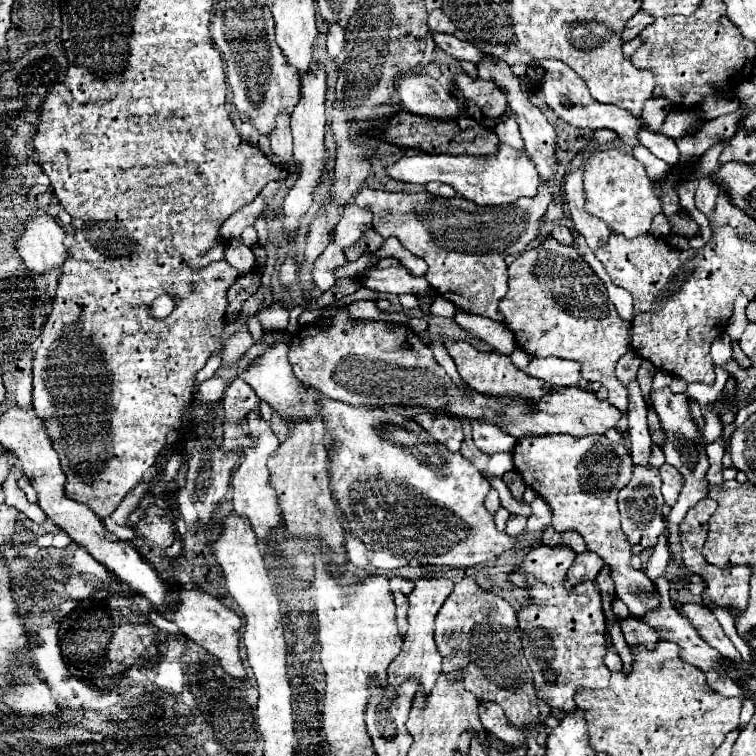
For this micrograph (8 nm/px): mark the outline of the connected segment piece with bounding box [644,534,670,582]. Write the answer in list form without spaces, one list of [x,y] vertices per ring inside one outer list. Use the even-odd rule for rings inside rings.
[[[662,534],[662,536],[658,538],[658,544],[654,546],[654,552],[652,552],[652,556],[650,556],[650,560],[648,560],[646,568],[644,568],[646,576],[648,576],[652,582],[654,582],[658,576],[662,576],[662,574],[664,574],[664,570],[666,570],[666,566],[668,566],[670,554],[668,554],[666,540],[668,540],[668,536],[666,536],[666,534]]]

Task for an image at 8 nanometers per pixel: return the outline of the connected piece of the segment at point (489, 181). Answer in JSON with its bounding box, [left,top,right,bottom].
[386,144,538,206]

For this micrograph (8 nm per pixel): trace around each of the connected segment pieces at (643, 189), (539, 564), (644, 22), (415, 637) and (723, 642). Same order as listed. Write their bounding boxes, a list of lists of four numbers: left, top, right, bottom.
[[584,150,662,238],[518,544,610,718],[624,10,654,42],[388,578,452,696],[676,604,742,664]]

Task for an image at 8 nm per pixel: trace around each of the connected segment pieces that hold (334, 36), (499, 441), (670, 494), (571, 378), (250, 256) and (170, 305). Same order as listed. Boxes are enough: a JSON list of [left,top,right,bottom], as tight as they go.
[[326,24,344,58],[470,420,516,454],[660,464,682,502],[526,356,582,388],[226,238,258,276],[150,294,174,318]]

